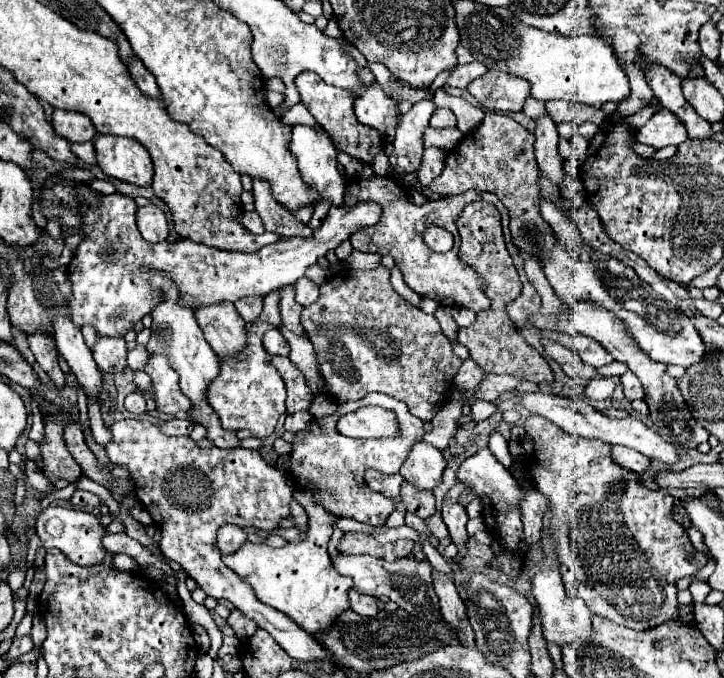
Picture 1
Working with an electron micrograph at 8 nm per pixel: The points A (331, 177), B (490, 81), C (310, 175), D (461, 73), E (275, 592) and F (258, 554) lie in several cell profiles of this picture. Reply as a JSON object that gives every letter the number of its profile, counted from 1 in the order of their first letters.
{"A":1,"B":2,"C":1,"D":3,"E":4,"F":4}

